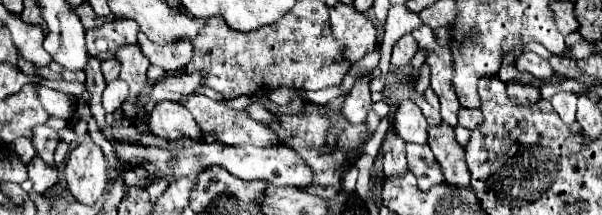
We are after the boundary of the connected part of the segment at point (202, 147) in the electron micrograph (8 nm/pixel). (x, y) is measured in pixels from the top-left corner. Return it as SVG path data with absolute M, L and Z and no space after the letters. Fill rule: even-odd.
M190 142L190 146L186 146L184 150L180 150L180 154L176 154L176 158L170 164L170 174L174 174L174 178L190 178L192 182L196 182L198 170L200 168L210 168L210 166L222 166L224 170L228 170L230 174L234 174L236 178L242 180L264 180L272 186L298 186L304 188L306 184L310 184L310 170L306 170L306 166L302 166L302 158L298 158L298 154L290 154L290 150L286 150L286 146L278 146L278 148L256 148L256 146L226 146L220 142Z

